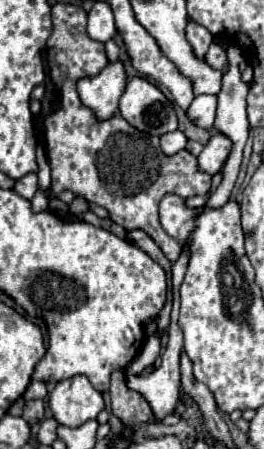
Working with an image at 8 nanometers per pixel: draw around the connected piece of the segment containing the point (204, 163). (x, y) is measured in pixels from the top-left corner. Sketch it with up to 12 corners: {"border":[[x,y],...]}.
{"border":[[220,132],[198,156],[200,170],[216,174],[232,150],[232,140]]}

